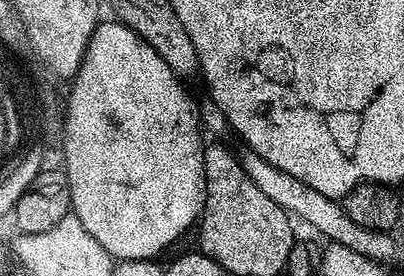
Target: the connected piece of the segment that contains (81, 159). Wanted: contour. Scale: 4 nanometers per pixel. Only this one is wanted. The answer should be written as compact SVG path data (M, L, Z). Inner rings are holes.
M117 20L99 21L100 33L94 34L94 49L84 67L84 76L79 79L79 91L73 100L74 114L71 117L71 144L70 144L70 205L72 213L78 217L80 224L96 236L97 242L109 252L111 259L129 260L131 258L159 257L161 250L166 250L186 229L193 227L199 221L202 206L206 203L206 177L204 176L204 160L202 152L204 141L198 131L198 114L194 111L194 102L185 90L183 79L177 78L168 68L168 64L136 31L128 28L123 22Z

